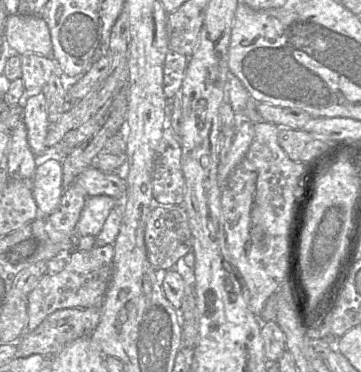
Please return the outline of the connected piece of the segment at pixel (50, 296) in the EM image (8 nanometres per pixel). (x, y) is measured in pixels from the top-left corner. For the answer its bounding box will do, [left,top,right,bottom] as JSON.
[26,243,114,331]

